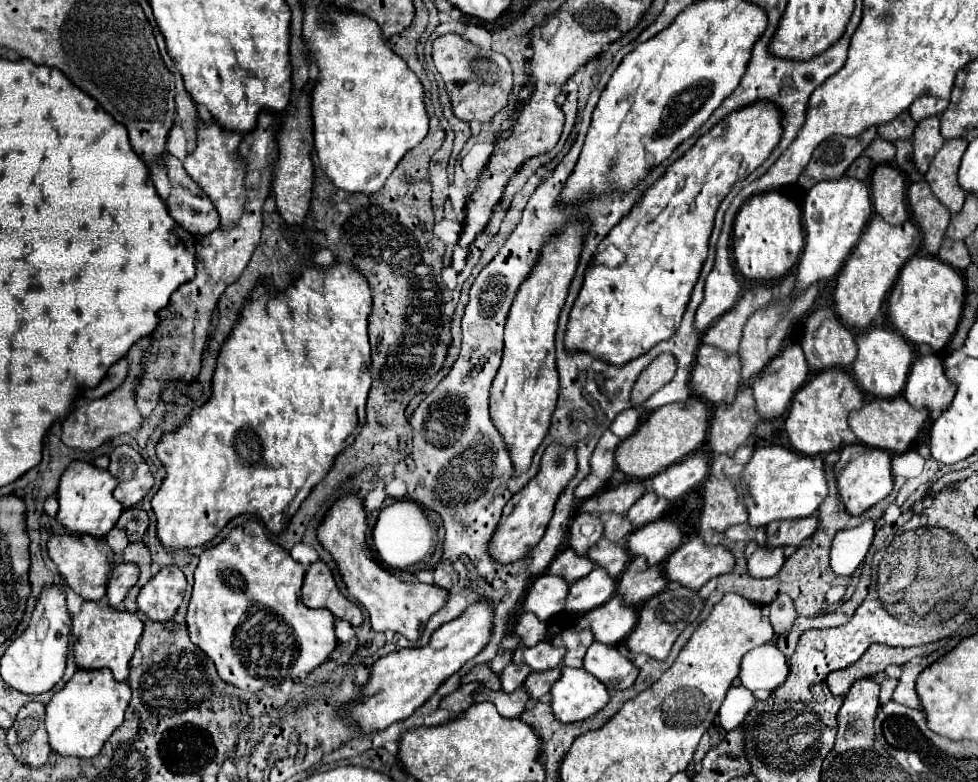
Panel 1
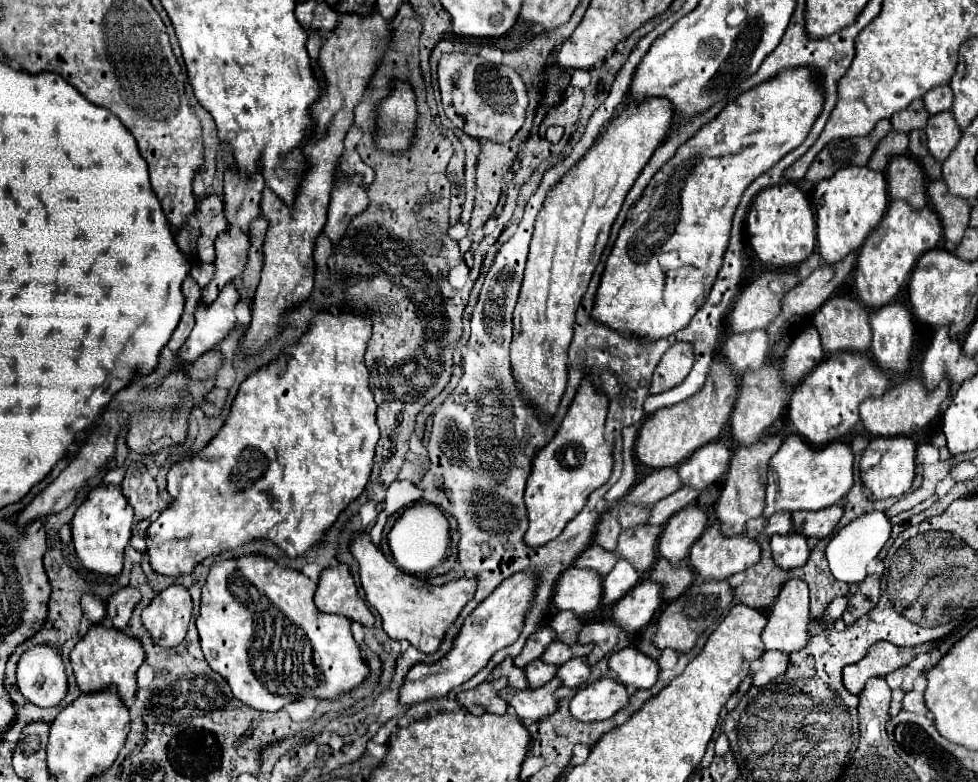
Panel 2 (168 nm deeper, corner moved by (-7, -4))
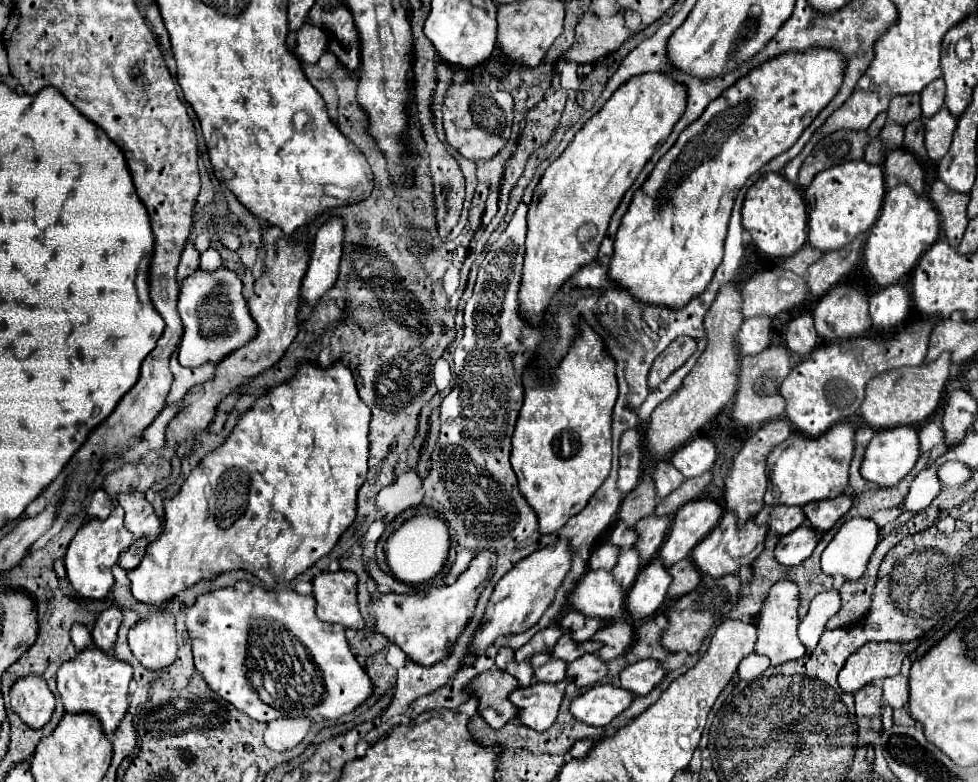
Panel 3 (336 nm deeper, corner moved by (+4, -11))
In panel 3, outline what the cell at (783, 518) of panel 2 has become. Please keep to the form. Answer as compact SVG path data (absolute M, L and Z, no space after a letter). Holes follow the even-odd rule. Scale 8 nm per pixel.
M767 506L767 526L769 530L777 532L779 536L793 532L803 524L803 510L801 508L779 508L779 506Z

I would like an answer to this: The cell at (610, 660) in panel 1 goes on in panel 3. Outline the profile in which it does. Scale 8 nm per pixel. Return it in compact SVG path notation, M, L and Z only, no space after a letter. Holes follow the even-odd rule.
M639 660L635 664L625 666L619 674L621 688L625 688L637 696L649 694L653 690L653 686L657 686L661 682L663 676L665 676L665 670L659 666L657 660Z

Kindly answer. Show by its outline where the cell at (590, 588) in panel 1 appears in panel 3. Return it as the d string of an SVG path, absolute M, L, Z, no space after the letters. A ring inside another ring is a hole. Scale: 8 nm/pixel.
M633 548L623 550L623 552L619 554L619 560L617 560L615 568L613 568L615 582L617 582L621 588L629 590L631 584L635 582L637 574L639 574L639 568L641 568L641 562L639 562L637 552L635 552Z

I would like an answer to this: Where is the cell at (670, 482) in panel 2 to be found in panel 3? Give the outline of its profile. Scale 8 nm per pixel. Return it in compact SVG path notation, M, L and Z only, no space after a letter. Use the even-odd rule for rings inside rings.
M661 460L661 462L655 466L651 478L653 478L653 484L655 484L655 490L657 490L657 496L659 496L659 498L665 498L667 494L671 494L671 492L673 492L675 488L679 488L679 486L683 484L683 480L685 480L685 478L681 476L681 472L675 470L675 466L673 466L669 460Z

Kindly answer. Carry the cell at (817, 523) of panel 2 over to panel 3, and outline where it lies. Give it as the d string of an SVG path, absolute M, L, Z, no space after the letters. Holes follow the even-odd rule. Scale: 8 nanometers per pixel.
M839 496L839 500L821 500L819 504L807 504L803 508L805 520L817 532L827 532L847 510L851 508L849 496Z

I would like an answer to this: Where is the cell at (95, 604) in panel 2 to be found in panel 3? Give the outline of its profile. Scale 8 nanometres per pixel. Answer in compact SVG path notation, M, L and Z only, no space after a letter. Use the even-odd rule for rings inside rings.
M73 624L73 628L71 628L71 642L75 644L77 652L81 652L87 646L91 646L93 644L93 638L91 638L91 632L87 630L87 626Z

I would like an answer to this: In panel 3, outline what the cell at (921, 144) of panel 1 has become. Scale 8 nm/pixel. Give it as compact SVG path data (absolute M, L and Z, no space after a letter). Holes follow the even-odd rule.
M947 108L939 110L925 122L925 148L933 162L939 162L947 154L955 128L957 120L949 114Z

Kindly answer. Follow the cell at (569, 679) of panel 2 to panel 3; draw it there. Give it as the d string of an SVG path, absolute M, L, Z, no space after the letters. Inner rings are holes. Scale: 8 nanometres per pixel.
M585 654L579 660L567 664L567 678L571 678L579 688L599 682L605 674L607 674L607 666L595 654Z

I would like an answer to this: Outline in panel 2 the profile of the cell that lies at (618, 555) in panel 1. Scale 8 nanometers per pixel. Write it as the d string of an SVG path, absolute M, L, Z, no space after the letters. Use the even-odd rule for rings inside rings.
M648 523L626 529L620 535L616 553L620 557L626 557L640 573L644 573L654 565L658 557L656 545L658 545L660 533L662 533L660 525L648 525Z

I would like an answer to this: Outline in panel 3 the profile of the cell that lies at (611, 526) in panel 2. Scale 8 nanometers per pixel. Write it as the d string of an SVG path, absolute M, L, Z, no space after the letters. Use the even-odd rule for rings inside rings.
M619 522L619 524L611 530L611 534L609 534L609 538L607 538L607 542L609 542L609 544L615 544L617 548L631 546L635 540L637 540L637 536L635 536L633 528L627 528L623 522Z

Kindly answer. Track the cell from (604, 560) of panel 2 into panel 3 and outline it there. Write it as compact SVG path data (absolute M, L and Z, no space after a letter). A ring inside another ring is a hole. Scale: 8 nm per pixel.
M601 544L591 552L589 570L607 570L611 572L617 564L617 548L611 544Z

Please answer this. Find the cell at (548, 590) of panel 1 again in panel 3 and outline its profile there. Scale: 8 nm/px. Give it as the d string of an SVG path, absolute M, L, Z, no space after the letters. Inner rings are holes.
M589 570L577 580L575 590L569 594L569 606L577 612L595 618L623 618L625 590L613 580L611 572Z

